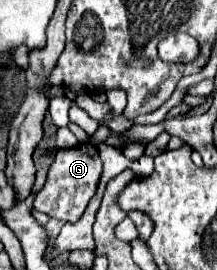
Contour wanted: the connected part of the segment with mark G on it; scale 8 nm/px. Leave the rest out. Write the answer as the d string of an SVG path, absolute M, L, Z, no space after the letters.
M79 144L75 148L45 152L45 156L51 160L51 166L47 170L45 186L37 194L35 210L45 212L51 218L59 218L63 222L75 222L83 214L91 196L97 190L97 184L101 178L99 150L91 144Z

